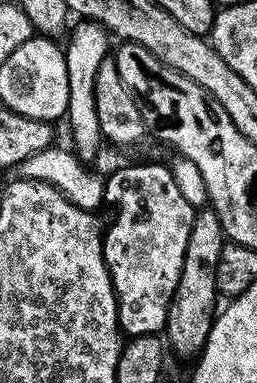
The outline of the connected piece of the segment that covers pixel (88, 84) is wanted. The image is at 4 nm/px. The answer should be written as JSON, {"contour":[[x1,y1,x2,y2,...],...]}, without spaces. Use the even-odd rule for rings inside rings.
{"contour":[[88,21,78,22,73,36,69,39,69,47,65,51,67,61,67,109,65,115,69,119,69,135,73,138,72,150,78,159,90,161,97,155,97,150,103,146,101,130,99,129,99,117,95,113,95,73,99,65,110,54,110,36,105,28,97,23]]}

